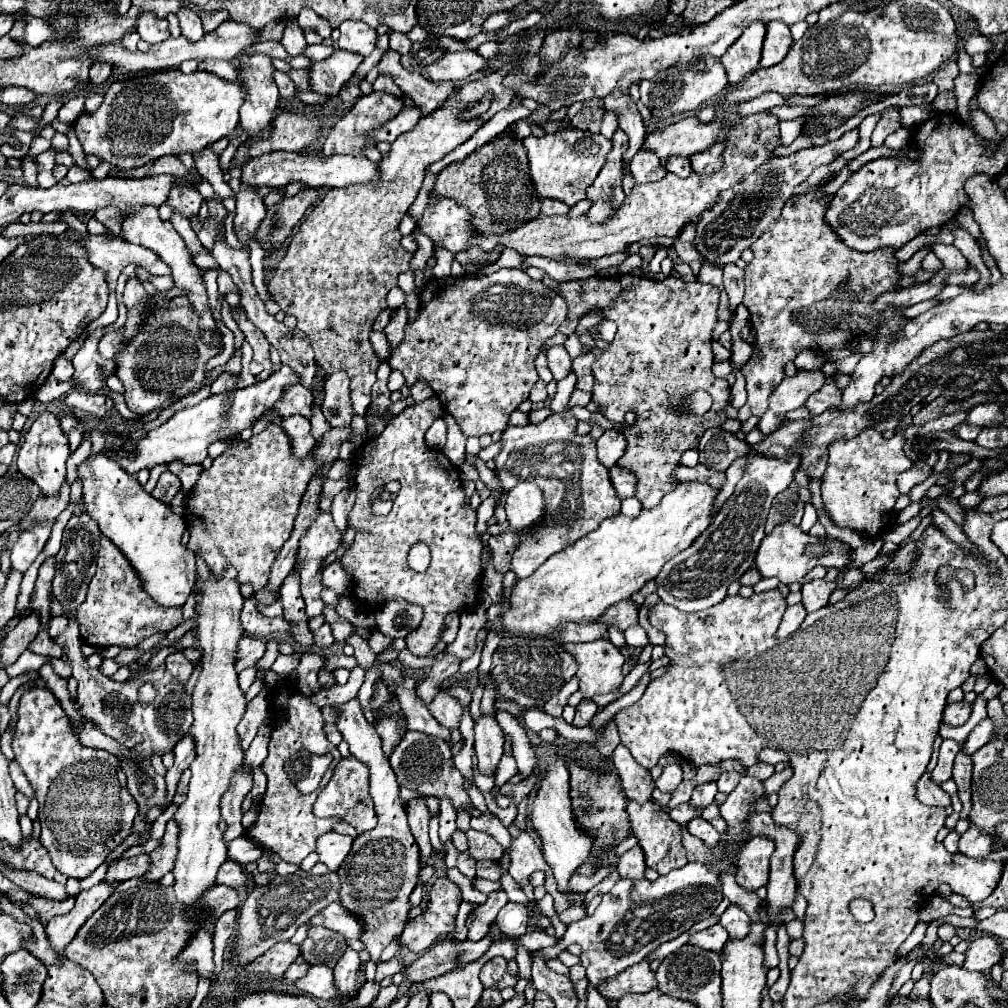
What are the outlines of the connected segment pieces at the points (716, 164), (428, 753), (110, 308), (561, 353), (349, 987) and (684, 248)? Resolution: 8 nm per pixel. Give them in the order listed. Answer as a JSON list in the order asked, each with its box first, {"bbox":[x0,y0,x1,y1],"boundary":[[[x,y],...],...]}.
[{"bbox":[690,142,726,176],"boundary":[[[718,142],[718,144],[714,144],[714,148],[700,152],[698,156],[690,156],[692,170],[698,174],[706,174],[706,176],[710,176],[710,172],[712,174],[718,172],[722,168],[722,152],[724,150],[726,150],[726,144]]]},{"bbox":[390,730,480,818],"boundary":[[[408,730],[406,736],[402,738],[402,742],[394,748],[394,752],[390,756],[390,766],[396,772],[400,786],[412,788],[414,792],[424,794],[424,796],[448,798],[452,802],[452,806],[456,808],[456,812],[466,810],[466,812],[470,812],[472,818],[480,816],[480,810],[476,810],[474,806],[466,808],[466,804],[470,804],[470,796],[464,788],[464,776],[456,770],[450,746],[444,740],[438,740],[434,736],[426,736],[422,732]]]},{"bbox":[88,291,118,333],"boundary":[[[113,291],[109,294],[109,299],[107,303],[106,310],[101,314],[101,316],[91,322],[88,327],[88,333],[93,332],[97,327],[105,327],[116,321],[118,317],[118,309],[117,309],[117,299],[116,292]]]},{"bbox":[548,346,572,380],"boundary":[[[552,346],[548,348],[548,366],[554,374],[554,380],[562,380],[570,368],[572,368],[572,358],[564,346]]]},{"bbox":[334,948,360,1000],"boundary":[[[346,948],[346,952],[342,954],[342,958],[338,960],[336,968],[334,968],[334,984],[338,984],[338,996],[336,1000],[340,1000],[344,994],[354,996],[354,974],[360,966],[360,958],[358,952],[352,948]]]},{"bbox":[674,240,700,262],"boundary":[[[676,240],[676,242],[674,242],[674,248],[676,248],[676,252],[680,254],[680,260],[682,260],[682,262],[700,260],[700,254],[696,252],[696,248],[694,248],[692,244],[686,244],[686,242],[680,242],[680,240]]]}]

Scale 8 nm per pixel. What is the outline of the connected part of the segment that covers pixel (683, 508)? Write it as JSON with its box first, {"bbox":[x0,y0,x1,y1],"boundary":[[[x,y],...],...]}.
{"bbox":[502,482,718,636],"boundary":[[[680,482],[674,492],[668,492],[658,506],[642,510],[638,518],[626,518],[624,514],[606,518],[596,530],[586,534],[582,540],[576,540],[566,550],[550,556],[532,576],[518,580],[510,594],[510,608],[502,614],[502,628],[506,634],[522,632],[534,636],[552,636],[560,634],[560,626],[566,622],[592,624],[596,622],[610,606],[620,600],[628,600],[638,592],[650,578],[656,578],[662,566],[688,548],[710,524],[710,510],[718,490],[710,488],[706,482]]]}

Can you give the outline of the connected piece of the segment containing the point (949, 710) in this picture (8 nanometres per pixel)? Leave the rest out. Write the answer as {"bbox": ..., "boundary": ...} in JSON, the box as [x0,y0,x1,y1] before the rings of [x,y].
{"bbox":[942,702,972,726],"boundary":[[[952,702],[952,704],[946,704],[944,708],[944,718],[942,722],[948,724],[948,726],[960,726],[968,720],[972,712],[972,706],[966,704],[966,702]]]}

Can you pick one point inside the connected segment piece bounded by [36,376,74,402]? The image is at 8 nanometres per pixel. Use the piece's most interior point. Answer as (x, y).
(49, 391)

